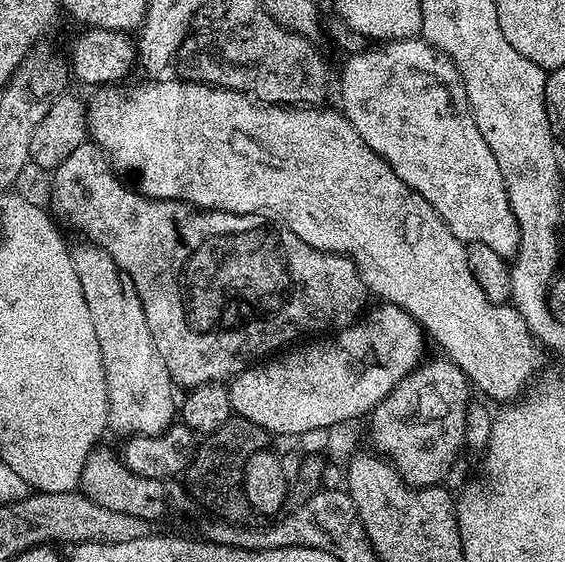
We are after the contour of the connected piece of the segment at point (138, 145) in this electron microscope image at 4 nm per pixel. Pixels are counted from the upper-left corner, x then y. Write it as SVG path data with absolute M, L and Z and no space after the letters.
M167 76L162 80L143 80L140 86L135 86L132 90L118 90L120 88L118 85L108 84L96 89L92 93L95 95L92 96L91 102L89 98L86 103L87 132L90 141L103 150L108 162L120 175L132 174L139 181L137 183L139 193L146 194L148 198L168 198L178 202L187 202L191 206L198 206L201 210L224 210L230 214L260 214L288 226L297 237L305 240L305 244L313 248L325 250L329 254L341 254L344 258L352 258L368 292L374 297L376 294L379 300L401 308L409 312L409 316L416 318L430 341L432 338L443 349L440 351L450 358L451 363L461 368L468 383L478 393L480 390L484 394L482 395L484 399L492 398L493 401L499 402L498 404L514 403L536 381L535 373L543 366L545 350L535 341L525 320L521 320L514 306L489 300L489 296L481 292L477 280L473 280L473 272L469 272L469 256L465 243L457 236L453 236L453 232L444 224L442 216L432 209L417 191L407 187L401 180L401 176L393 172L391 165L380 154L373 152L373 148L369 148L369 144L365 144L361 136L357 136L357 128L353 128L353 124L338 109L319 110L323 108L315 104L308 105L306 108L264 104L236 90L226 90L220 86L206 86L204 82L188 82L172 78Z

